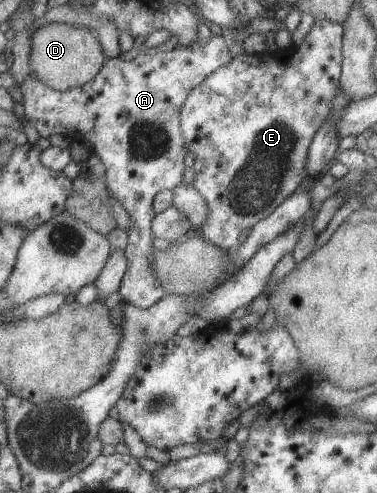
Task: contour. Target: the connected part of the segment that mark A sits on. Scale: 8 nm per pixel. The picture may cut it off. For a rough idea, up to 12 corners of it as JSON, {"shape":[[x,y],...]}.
{"shape":[[229,41],[105,59],[19,86],[38,137],[99,157],[129,215],[119,295],[147,309],[154,195],[181,182],[179,109]]}

